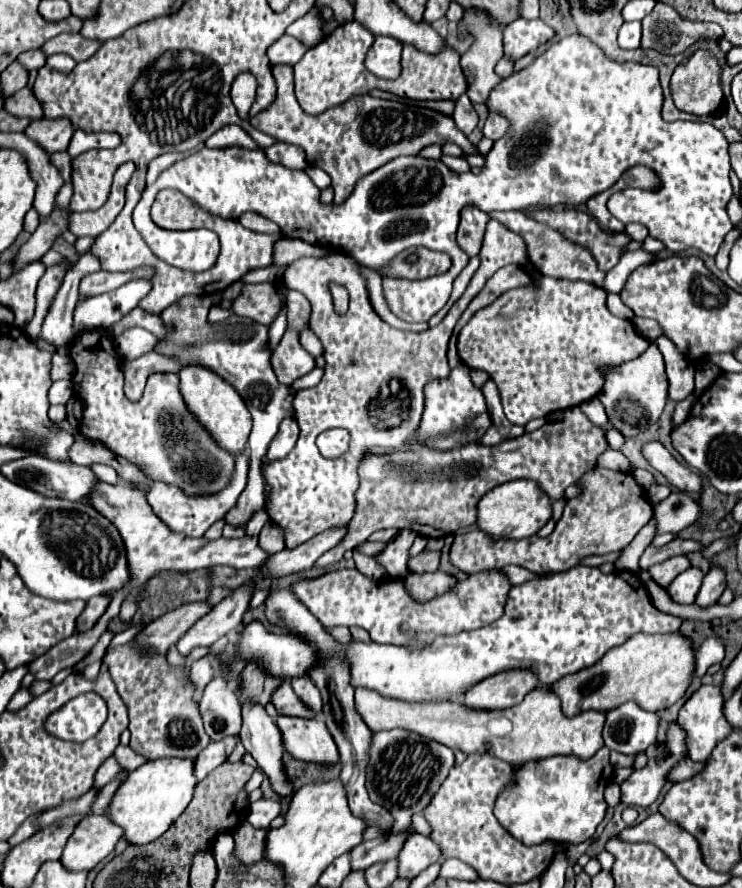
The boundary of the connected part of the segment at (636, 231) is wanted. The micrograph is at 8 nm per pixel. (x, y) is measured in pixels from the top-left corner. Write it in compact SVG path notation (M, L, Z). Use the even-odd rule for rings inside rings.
M627 224L625 232L631 240L637 240L637 242L643 242L647 238L647 230L643 224Z

